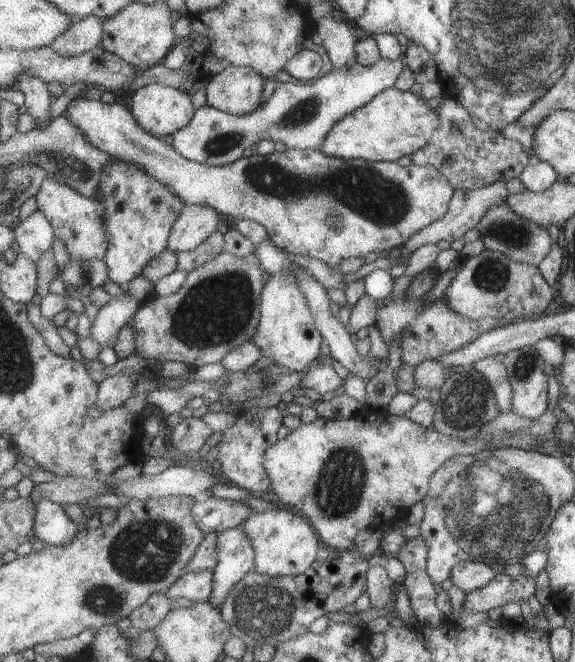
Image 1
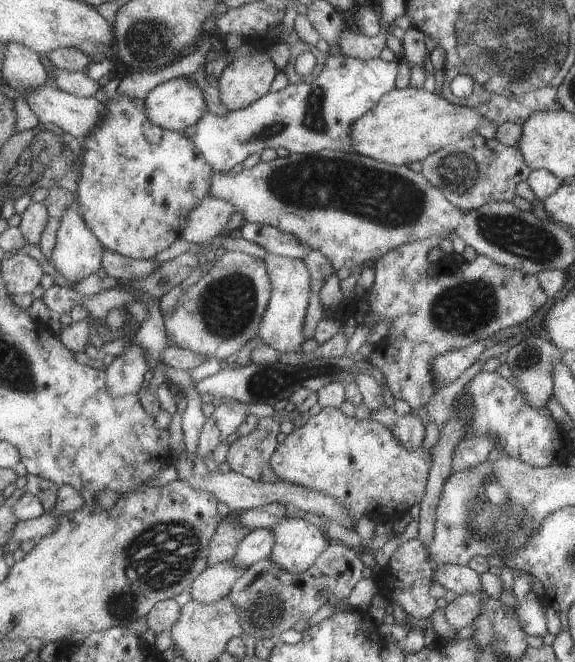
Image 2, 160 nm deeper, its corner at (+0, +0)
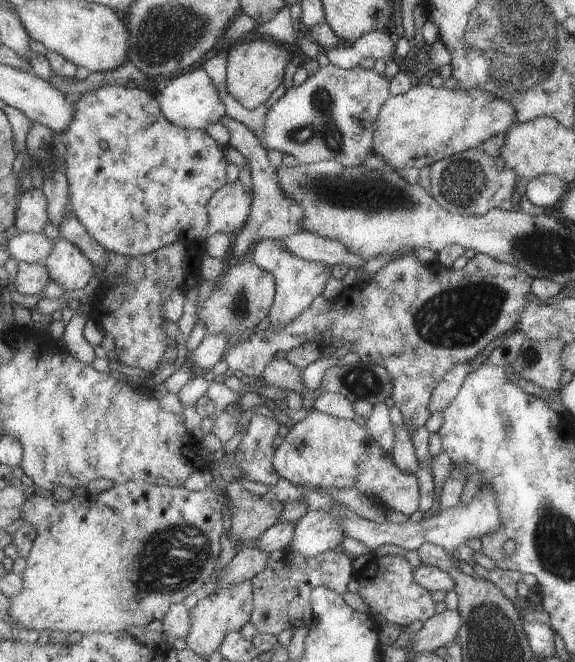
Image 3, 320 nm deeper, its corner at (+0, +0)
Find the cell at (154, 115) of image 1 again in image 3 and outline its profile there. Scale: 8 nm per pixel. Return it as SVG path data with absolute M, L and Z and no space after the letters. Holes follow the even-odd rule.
M201 66L189 69L188 72L179 73L165 81L163 88L155 96L161 104L163 116L178 128L202 130L209 124L217 123L217 120L226 115L213 82L209 80L209 76L202 70Z

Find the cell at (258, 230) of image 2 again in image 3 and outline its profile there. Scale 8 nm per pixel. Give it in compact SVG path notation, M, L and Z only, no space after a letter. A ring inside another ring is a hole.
M308 231L295 232L291 236L279 238L279 242L293 256L311 262L327 264L328 267L345 264L345 266L356 270L362 268L366 262L359 254L349 252L337 240L319 237Z

